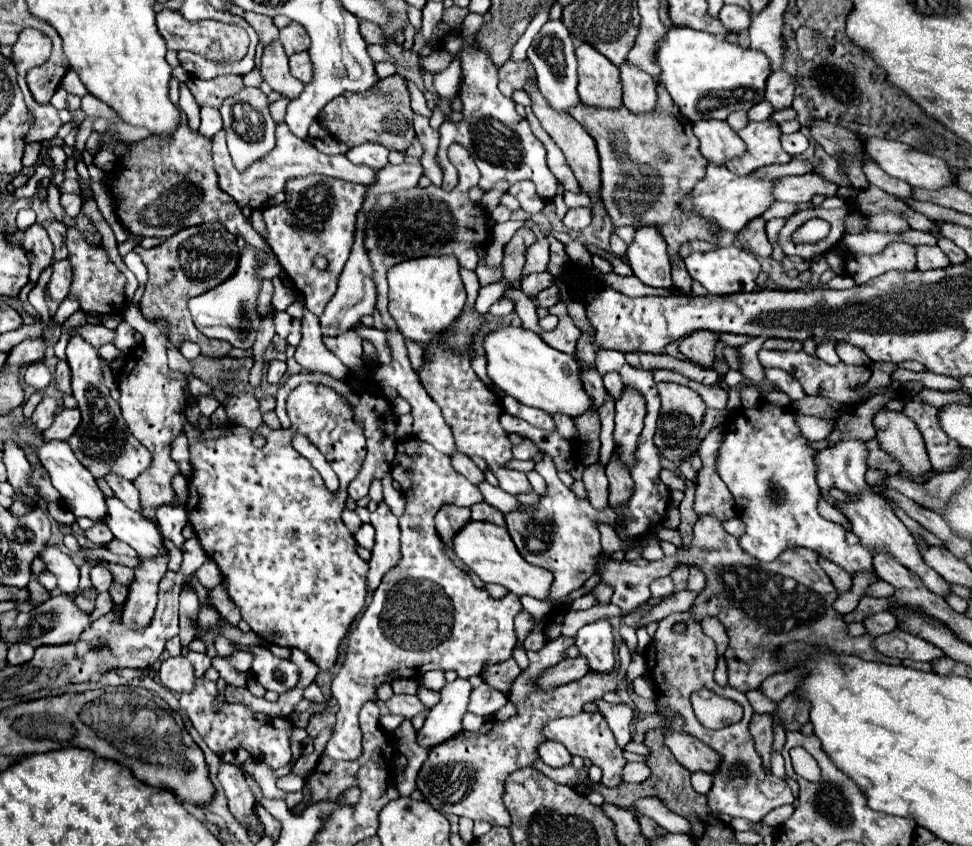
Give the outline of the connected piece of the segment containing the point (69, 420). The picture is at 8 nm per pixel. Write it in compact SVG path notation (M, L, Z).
M61 410L57 414L57 420L51 424L51 428L45 430L45 436L67 440L77 432L77 426L81 426L81 412L79 410Z

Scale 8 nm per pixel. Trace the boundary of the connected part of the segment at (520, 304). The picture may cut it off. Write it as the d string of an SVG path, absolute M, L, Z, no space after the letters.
M507 288L503 294L503 300L509 300L515 304L515 312L519 314L521 322L525 328L529 330L537 330L539 328L539 320L535 314L535 304L517 288Z

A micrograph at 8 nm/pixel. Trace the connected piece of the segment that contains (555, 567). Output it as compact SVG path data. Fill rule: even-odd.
M523 438L521 444L513 446L512 455L518 460L537 460L535 470L545 478L547 482L547 494L543 496L543 500L537 506L525 506L521 508L521 512L511 512L505 514L507 520L507 530L513 538L513 542L517 542L517 550L519 554L531 562L533 566L541 566L547 568L553 574L553 584L549 590L549 598L545 600L537 600L533 596L521 596L521 604L527 612L531 612L537 620L537 628L525 638L523 646L525 650L533 650L539 652L545 644L547 644L547 634L545 628L549 622L553 622L555 616L561 614L563 610L563 600L573 592L579 590L587 578L593 576L593 556L599 556L601 544L599 544L599 524L607 522L613 524L617 522L617 512L613 512L609 508L609 512L597 512L587 500L575 496L557 476L557 469L549 454L545 454L543 450L539 450L539 446L529 440Z

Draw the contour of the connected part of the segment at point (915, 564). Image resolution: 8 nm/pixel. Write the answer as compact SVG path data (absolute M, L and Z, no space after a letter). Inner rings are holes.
M839 440L835 442L835 446L827 446L823 450L817 450L815 454L815 464L817 464L817 484L821 488L821 494L823 498L833 504L837 510L841 510L849 520L851 520L851 530L859 536L861 544L871 550L873 554L875 552L881 552L881 550L887 550L891 556L895 556L901 564L905 564L905 568L909 568L911 572L915 572L923 582L925 586L939 594L939 596L947 596L949 594L949 586L945 584L945 580L941 576L937 576L937 572L933 572L933 568L929 568L921 554L917 552L917 544L915 544L915 538L909 534L909 530L905 528L905 524L897 518L891 502L875 492L867 480L865 480L865 472L867 472L867 456L869 456L869 450L867 450L867 444L865 440ZM831 490L843 490L851 496L851 500L847 502L841 502L841 500L835 500L831 496Z

